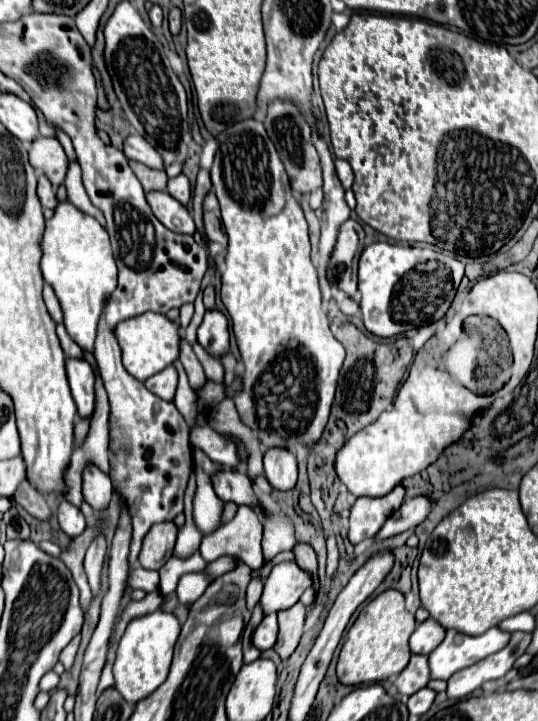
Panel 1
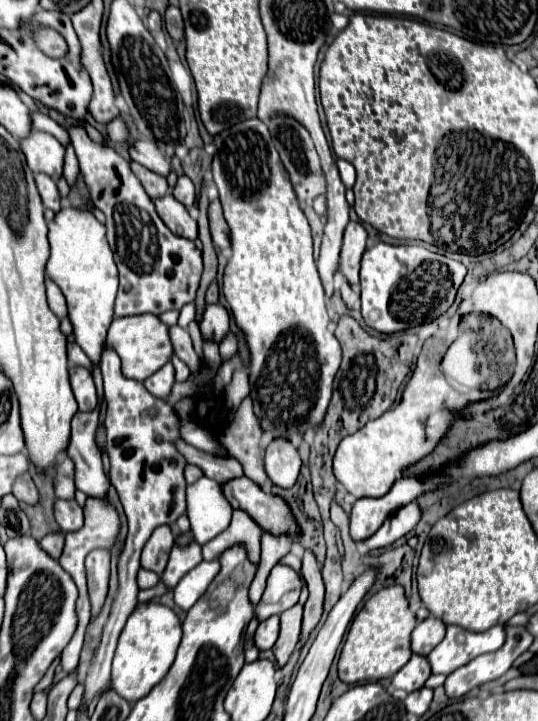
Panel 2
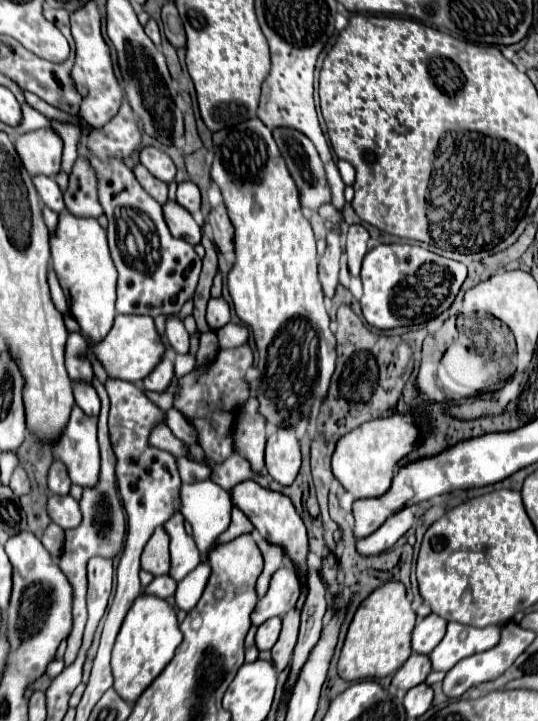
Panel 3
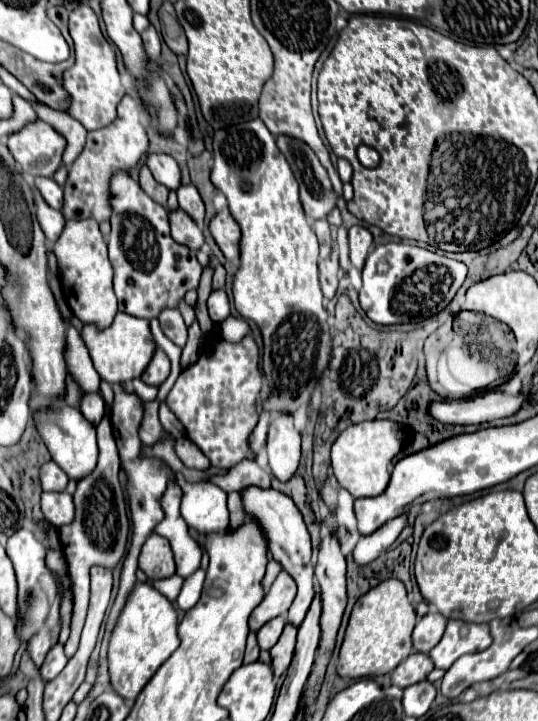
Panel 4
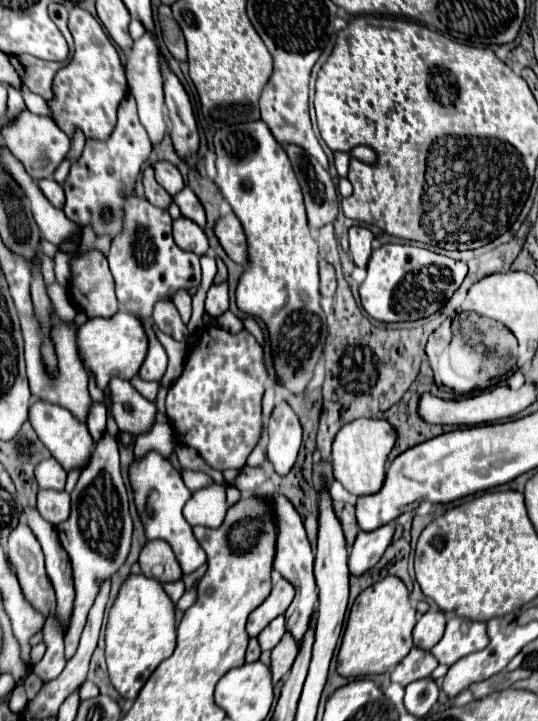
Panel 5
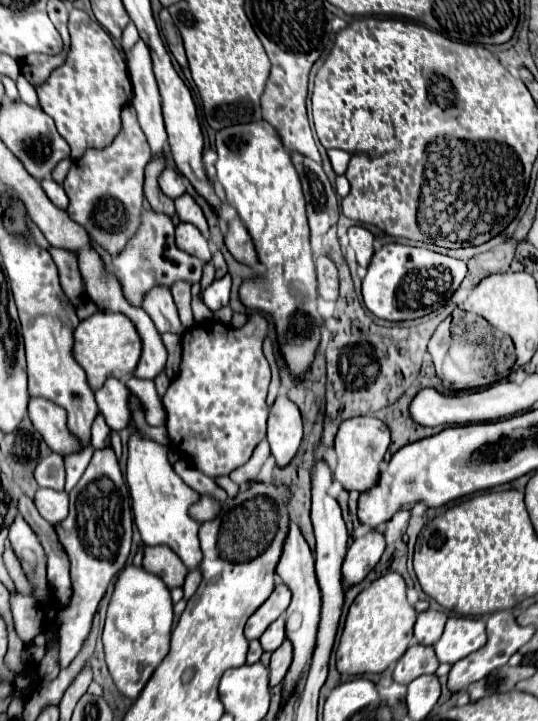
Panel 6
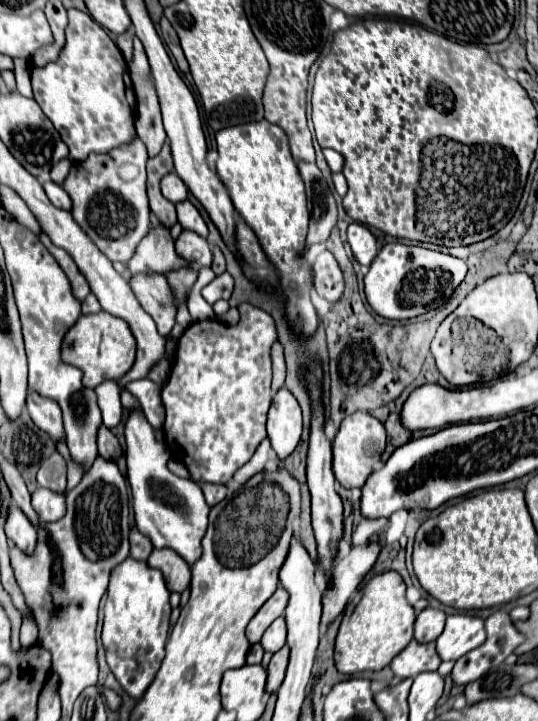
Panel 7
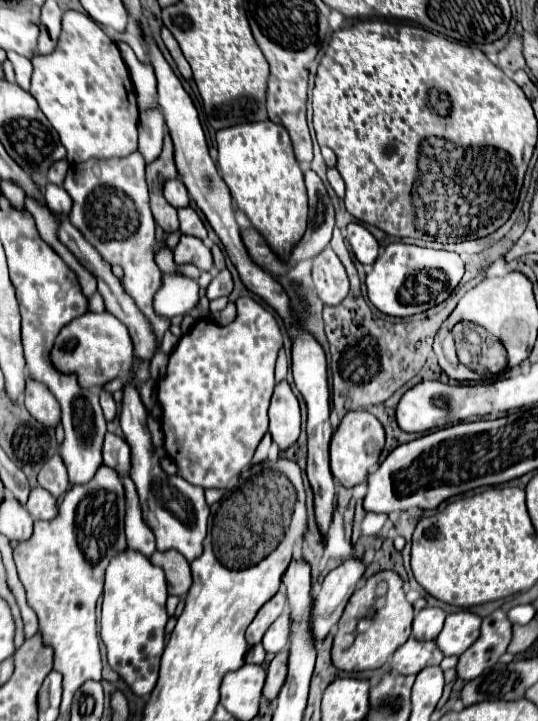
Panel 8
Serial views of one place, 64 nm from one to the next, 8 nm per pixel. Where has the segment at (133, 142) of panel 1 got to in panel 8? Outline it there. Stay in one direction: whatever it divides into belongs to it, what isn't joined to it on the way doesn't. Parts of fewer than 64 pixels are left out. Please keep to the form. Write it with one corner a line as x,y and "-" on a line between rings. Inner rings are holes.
170,180
164,184
164,198
174,206
174,208
186,208
190,206
190,196
186,192
186,186
182,180

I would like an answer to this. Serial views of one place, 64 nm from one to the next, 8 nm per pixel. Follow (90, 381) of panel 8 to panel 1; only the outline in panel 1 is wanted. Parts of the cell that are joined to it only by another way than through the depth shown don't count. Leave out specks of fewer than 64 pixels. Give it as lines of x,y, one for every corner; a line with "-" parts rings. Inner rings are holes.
146,312
146,314
134,316
134,318
122,320
120,324
116,324
114,334
116,334
116,340
122,350
122,362
124,362
126,372
140,382
148,380
156,372
170,366
180,354
178,324
170,322
166,316
156,314
156,312

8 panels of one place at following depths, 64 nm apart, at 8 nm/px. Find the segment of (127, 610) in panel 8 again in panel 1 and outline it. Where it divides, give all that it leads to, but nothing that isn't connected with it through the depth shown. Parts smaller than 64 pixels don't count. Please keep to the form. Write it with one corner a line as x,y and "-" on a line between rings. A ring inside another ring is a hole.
154,610
150,614
130,620
130,624
126,626
120,638
116,660
112,666
114,680
116,680
114,688
122,694
122,698
128,704
136,704
138,700
150,696
166,680
178,636
180,636
180,622
174,614
166,610

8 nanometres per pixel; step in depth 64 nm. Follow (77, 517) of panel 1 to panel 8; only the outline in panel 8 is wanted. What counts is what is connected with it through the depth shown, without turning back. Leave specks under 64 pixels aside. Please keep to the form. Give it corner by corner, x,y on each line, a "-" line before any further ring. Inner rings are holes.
36,486
30,492
30,498
26,502
26,510
34,520
52,520
58,512
58,500
44,488

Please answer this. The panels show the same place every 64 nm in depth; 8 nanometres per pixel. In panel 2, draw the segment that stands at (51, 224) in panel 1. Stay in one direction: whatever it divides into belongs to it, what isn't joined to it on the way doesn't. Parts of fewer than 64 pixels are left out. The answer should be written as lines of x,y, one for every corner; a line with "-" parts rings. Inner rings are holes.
62,206
48,228
50,258
46,264
46,274
60,286
62,294
66,296
76,344
86,352
94,366
100,366
100,352
110,322
114,320
114,298
118,290
118,270
106,240
106,226
100,224
94,214
76,212
72,206

